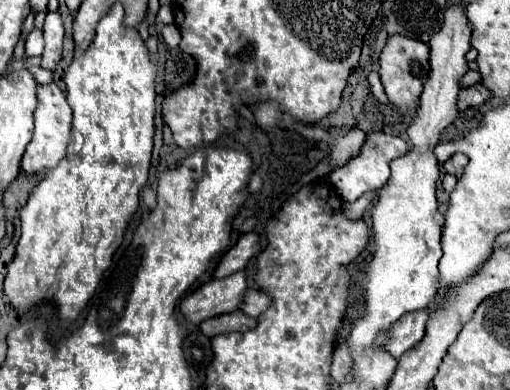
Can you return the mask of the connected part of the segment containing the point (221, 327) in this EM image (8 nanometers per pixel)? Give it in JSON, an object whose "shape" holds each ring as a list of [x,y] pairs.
{"shape":[[[233,311],[233,313],[225,313],[225,315],[219,315],[219,317],[213,317],[213,319],[203,321],[203,323],[199,325],[199,329],[201,329],[203,335],[215,337],[215,335],[233,333],[233,331],[245,333],[245,331],[253,329],[255,323],[257,323],[257,319],[247,317],[247,315],[243,315],[241,311]]]}

